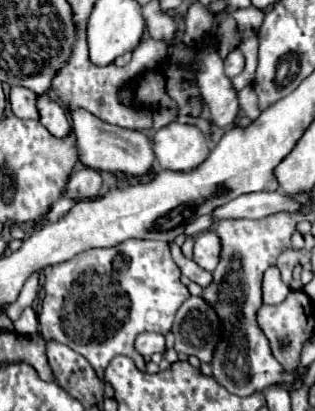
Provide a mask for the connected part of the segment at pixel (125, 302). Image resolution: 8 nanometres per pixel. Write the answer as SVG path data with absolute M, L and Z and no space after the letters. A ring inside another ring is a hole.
M125 241L111 249L89 249L75 255L71 261L45 267L43 273L45 297L39 313L41 335L81 353L93 365L99 377L103 377L105 367L117 355L133 359L137 363L137 369L143 371L145 361L133 347L135 337L143 331L155 331L161 335L169 333L177 309L185 299L191 297L189 289L179 281L179 267L173 263L169 245L163 241ZM105 277L119 277L119 281L117 285L105 285Z

